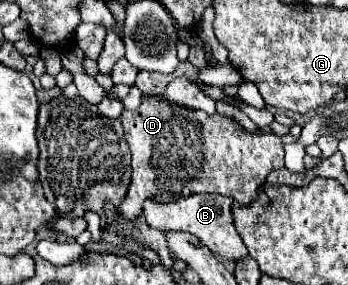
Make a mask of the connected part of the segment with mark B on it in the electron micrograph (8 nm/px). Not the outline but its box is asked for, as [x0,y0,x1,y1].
[143,195,247,261]

